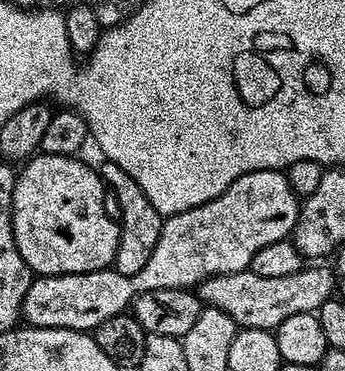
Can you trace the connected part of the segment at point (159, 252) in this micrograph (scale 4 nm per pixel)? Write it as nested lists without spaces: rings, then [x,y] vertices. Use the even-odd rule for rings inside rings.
[[[284,171],[247,173],[239,177],[239,181],[231,181],[231,185],[227,185],[227,189],[219,193],[219,197],[203,205],[195,205],[195,209],[187,209],[178,215],[168,216],[162,222],[159,239],[155,241],[155,249],[151,249],[147,265],[143,265],[139,273],[121,275],[115,269],[106,269],[91,273],[36,276],[31,289],[27,289],[27,297],[23,297],[21,319],[30,327],[92,332],[101,322],[122,314],[137,296],[148,291],[172,287],[193,289],[212,275],[249,270],[251,257],[255,257],[259,249],[263,249],[266,245],[275,245],[275,241],[283,241],[292,236],[298,210],[299,196],[291,189]]]

